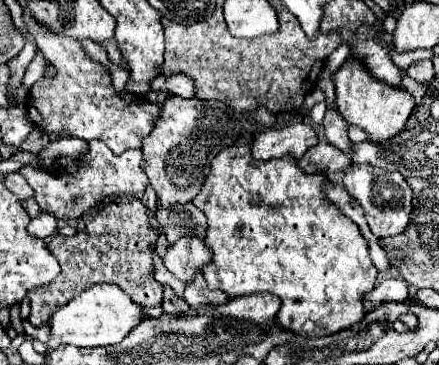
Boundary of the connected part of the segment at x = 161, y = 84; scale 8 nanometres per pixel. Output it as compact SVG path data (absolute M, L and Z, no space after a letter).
M177 74L169 79L165 79L163 75L155 77L151 81L151 89L153 91L169 91L169 93L175 93L185 99L189 99L194 96L193 81L186 75Z

